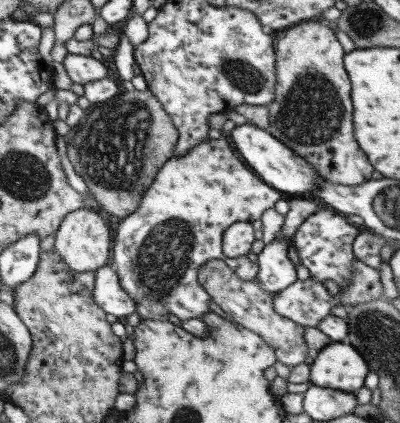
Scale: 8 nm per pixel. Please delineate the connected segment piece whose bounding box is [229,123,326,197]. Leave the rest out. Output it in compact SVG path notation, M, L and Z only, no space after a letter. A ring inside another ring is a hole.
M254 124L236 125L230 131L229 138L245 163L267 185L280 192L307 197L308 194L311 194L313 188L316 188L316 185L326 181L325 178L322 178L313 169L313 166L305 158L294 154L293 150L290 150L290 147L282 144L267 130L261 129Z

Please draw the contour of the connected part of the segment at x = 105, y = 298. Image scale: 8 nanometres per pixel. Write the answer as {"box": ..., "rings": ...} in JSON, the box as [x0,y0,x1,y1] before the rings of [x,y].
{"box":[94,265,137,320],"rings":[[[110,265],[95,270],[94,300],[119,320],[137,312],[136,301],[123,289],[117,272]]]}

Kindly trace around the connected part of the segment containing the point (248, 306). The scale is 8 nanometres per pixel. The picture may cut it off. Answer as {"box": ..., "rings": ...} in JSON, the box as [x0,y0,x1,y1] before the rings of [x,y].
{"box":[197,259,309,368],"rings":[[[212,259],[198,269],[197,279],[211,296],[211,300],[214,300],[231,320],[261,336],[274,349],[276,360],[290,368],[304,363],[304,359],[309,354],[308,346],[304,341],[304,327],[274,310],[274,297],[277,293],[265,291],[257,276],[245,281],[228,266],[225,260]]]}

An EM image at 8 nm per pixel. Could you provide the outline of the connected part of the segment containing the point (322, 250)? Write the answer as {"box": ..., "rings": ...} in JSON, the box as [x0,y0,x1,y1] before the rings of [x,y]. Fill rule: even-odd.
{"box":[290,204,362,288],"rings":[[[321,204],[318,211],[308,216],[290,238],[296,246],[299,259],[308,268],[311,277],[324,284],[326,280],[335,280],[340,288],[351,283],[351,264],[356,259],[352,243],[362,231],[362,227],[353,225],[345,215]]]}

